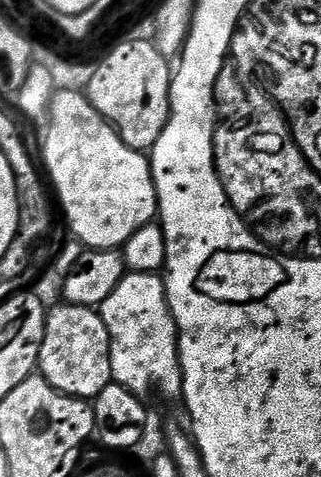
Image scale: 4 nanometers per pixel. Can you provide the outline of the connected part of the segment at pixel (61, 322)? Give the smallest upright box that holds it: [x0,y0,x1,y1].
[38,302,112,402]

